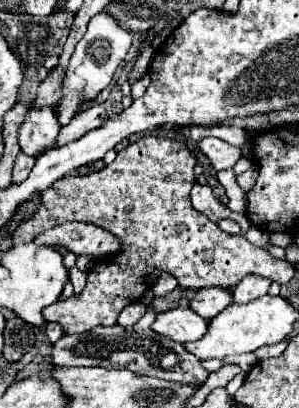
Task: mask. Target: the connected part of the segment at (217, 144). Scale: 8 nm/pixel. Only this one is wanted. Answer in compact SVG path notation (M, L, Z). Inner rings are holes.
M203 138L197 142L199 150L211 160L213 168L215 170L227 170L227 168L233 168L237 164L237 160L241 158L241 148L237 146L231 146L219 138Z

